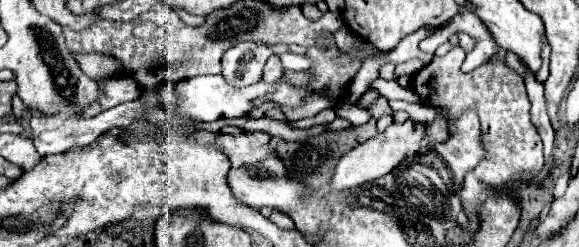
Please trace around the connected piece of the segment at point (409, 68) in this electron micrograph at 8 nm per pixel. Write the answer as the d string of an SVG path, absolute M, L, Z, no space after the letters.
M410 60L410 62L398 64L398 66L396 66L396 70L394 70L394 74L396 74L396 76L402 76L402 74L412 76L412 74L416 74L416 72L418 72L422 66L424 66L424 64L420 64L418 60Z

